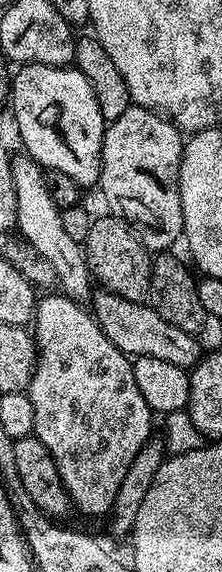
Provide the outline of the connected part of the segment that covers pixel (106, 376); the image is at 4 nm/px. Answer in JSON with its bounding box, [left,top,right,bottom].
[27,294,155,517]

